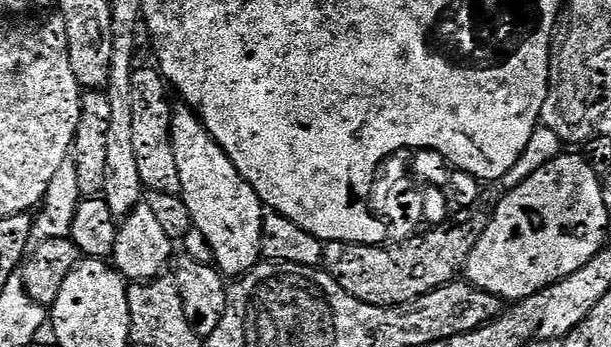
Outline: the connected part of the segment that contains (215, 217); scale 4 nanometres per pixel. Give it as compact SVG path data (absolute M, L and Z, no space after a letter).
M181 105L174 110L171 125L171 141L175 153L175 169L179 173L177 186L183 202L187 205L190 224L205 238L209 251L213 254L212 262L225 277L240 277L256 267L261 256L260 235L263 218L261 199L251 189L251 185L235 169L235 165L223 153L223 149L209 136L209 130L190 108Z

